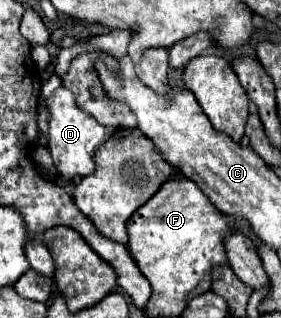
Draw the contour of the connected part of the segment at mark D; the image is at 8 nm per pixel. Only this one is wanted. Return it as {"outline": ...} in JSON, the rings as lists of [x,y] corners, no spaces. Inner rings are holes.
{"outline":[[[59,87],[45,103],[49,105],[49,111],[51,111],[49,151],[51,151],[51,157],[55,161],[57,171],[67,179],[71,179],[75,175],[85,177],[85,175],[93,173],[95,171],[95,161],[93,161],[95,151],[101,143],[105,143],[105,139],[109,139],[109,135],[115,129],[97,123],[89,113],[81,111],[79,105],[77,105],[75,95],[65,87]]]}

